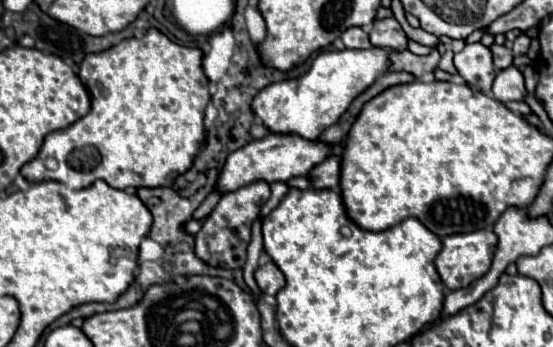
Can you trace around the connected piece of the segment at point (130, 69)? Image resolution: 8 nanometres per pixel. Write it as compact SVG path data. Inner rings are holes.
M150 29L142 41L128 39L114 49L86 55L78 75L90 93L92 109L86 117L44 139L38 157L20 169L26 181L58 181L70 189L86 189L96 179L104 179L114 189L170 187L178 175L192 167L204 139L204 111L210 103L210 81L202 71L200 49L172 43L160 31ZM48 157L56 159L56 169L46 167Z

